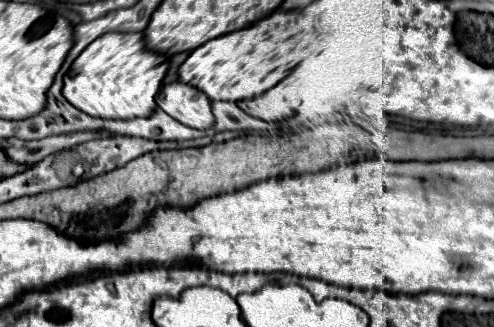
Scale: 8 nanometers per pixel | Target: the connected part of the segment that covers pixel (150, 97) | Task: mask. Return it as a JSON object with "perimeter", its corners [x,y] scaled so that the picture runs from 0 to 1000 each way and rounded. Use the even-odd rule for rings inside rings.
{"perimeter":[[[221,98],[184,128],[132,232],[128,294],[160,336],[200,361],[306,355],[318,330],[318,287],[342,214],[342,177],[294,147],[289,104]]]}

